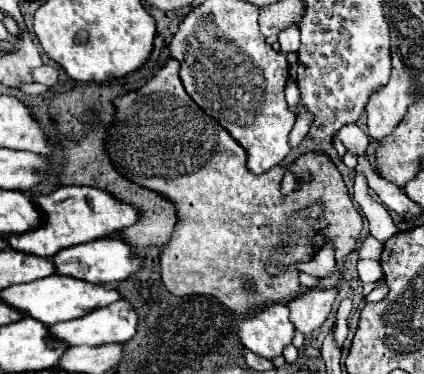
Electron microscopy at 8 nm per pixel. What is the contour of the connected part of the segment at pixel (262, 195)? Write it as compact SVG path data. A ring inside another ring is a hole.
M169 57L155 77L143 87L115 99L115 125L107 133L107 143L111 163L115 169L119 169L119 173L123 173L123 177L129 177L131 183L167 197L175 205L177 227L159 255L161 279L173 295L215 297L231 311L247 315L251 311L263 309L265 305L291 299L301 289L297 269L269 277L265 271L267 265L311 261L329 239L335 243L337 261L343 261L353 251L361 231L361 215L347 195L341 173L325 153L309 151L297 157L287 169L295 177L311 173L313 179L309 183L297 185L295 193L281 197L279 185L281 177L285 175L285 167L273 167L263 175L253 175L247 169L245 149L187 95L179 79L179 61L173 57ZM315 201L323 201L325 205L325 213L319 219L289 219L291 213L305 209Z

